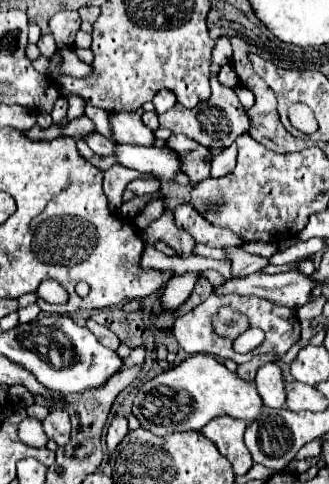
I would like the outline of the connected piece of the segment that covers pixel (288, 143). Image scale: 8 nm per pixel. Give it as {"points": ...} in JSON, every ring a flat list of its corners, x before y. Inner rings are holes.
{"points":[[232,37,230,39,232,41,232,49,234,49,234,57,232,57,232,67,236,69,236,73,238,73,238,79,240,79,240,83,244,85,244,87,248,87,254,95,256,95,256,103,254,103,254,107,250,107,248,109,248,115,250,115,250,121,252,121,252,127,250,127,250,135,258,141,258,143,262,143,266,149,270,149,270,151,276,151,276,153,292,153,292,151,302,151,304,147,306,147,306,143,304,141,298,141,298,139,294,139,284,127,282,127,282,123,278,121,278,113,276,113,276,97,274,97,274,93,272,93,272,89,268,89,268,85,256,75,256,71,252,69,252,63,250,63,250,59,248,59,248,53,253,52,258,55,264,56,266,55,264,49,260,49,260,47,254,47,250,41,244,41,244,39,240,39,240,37]]}

